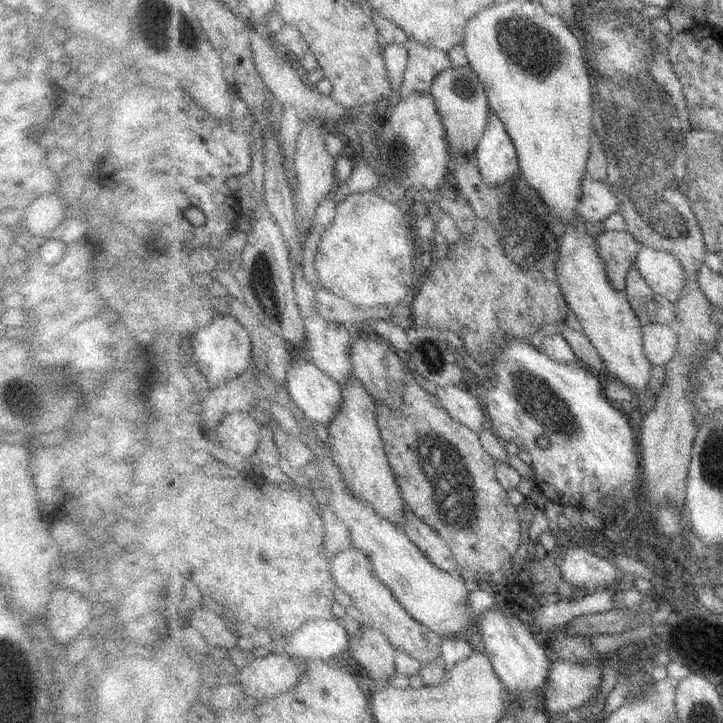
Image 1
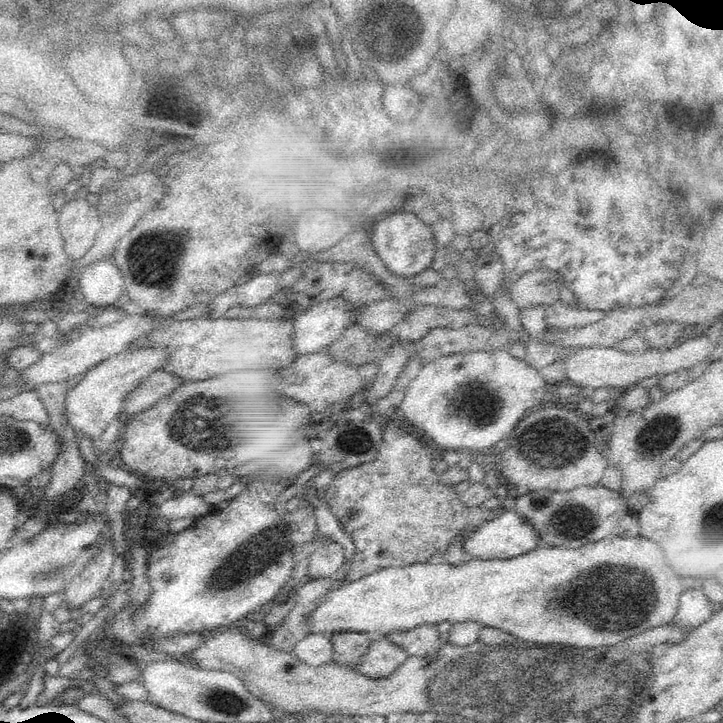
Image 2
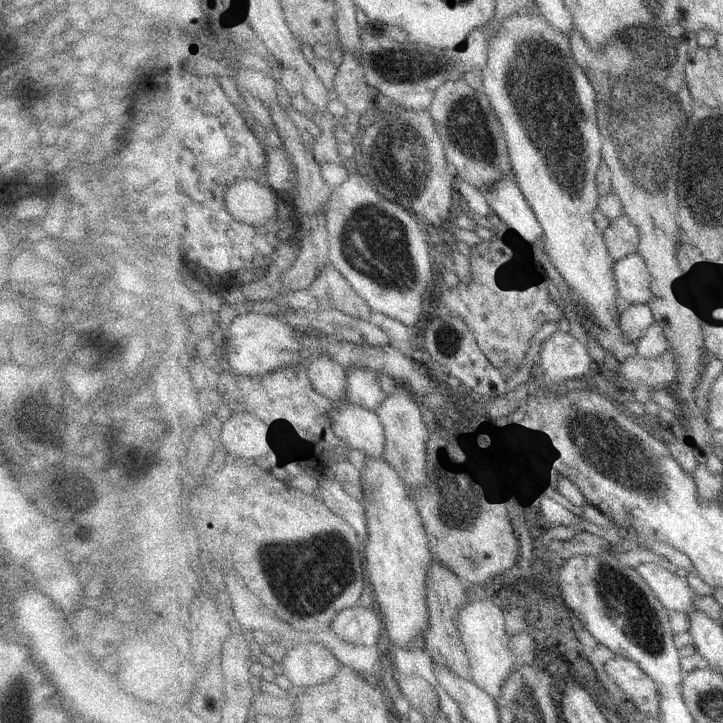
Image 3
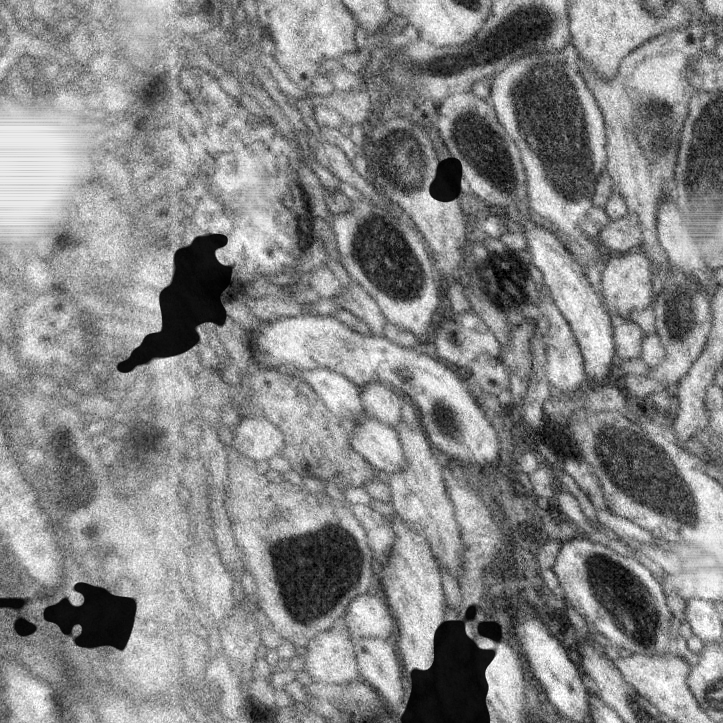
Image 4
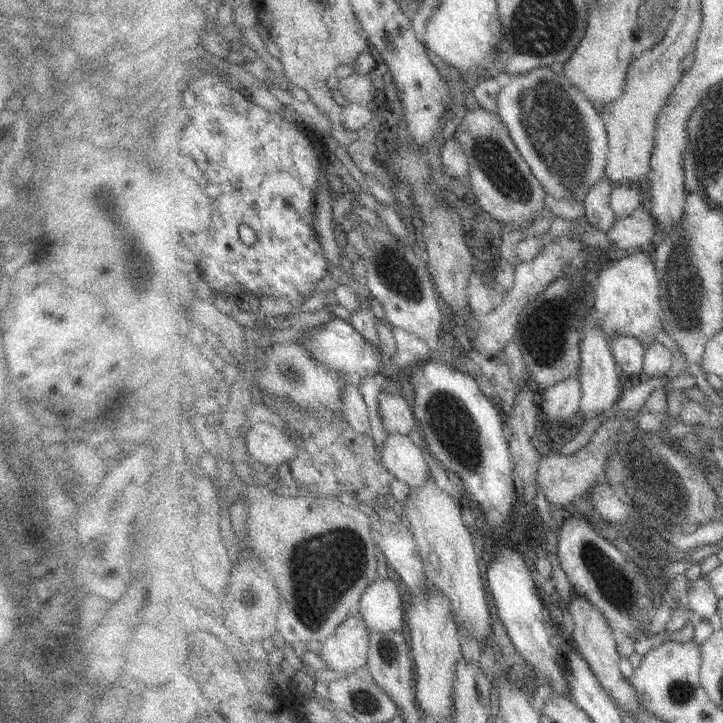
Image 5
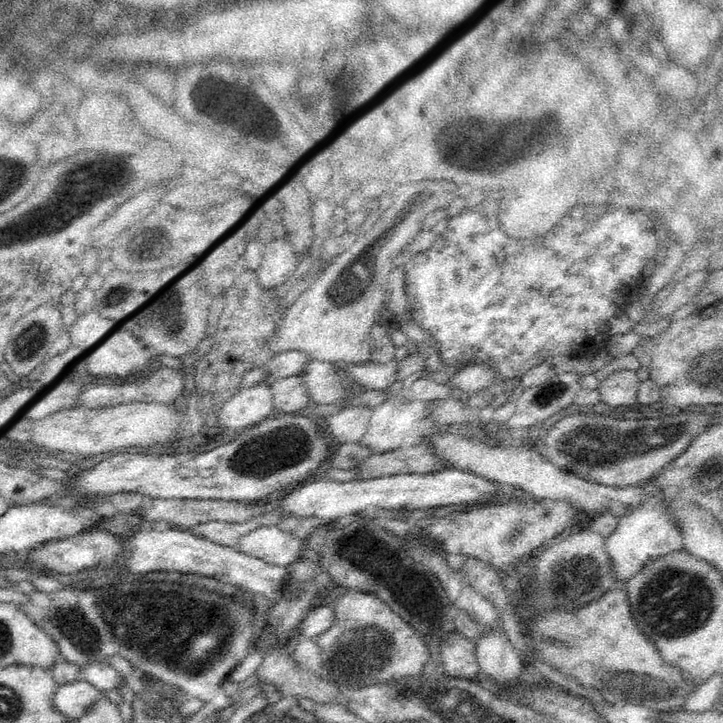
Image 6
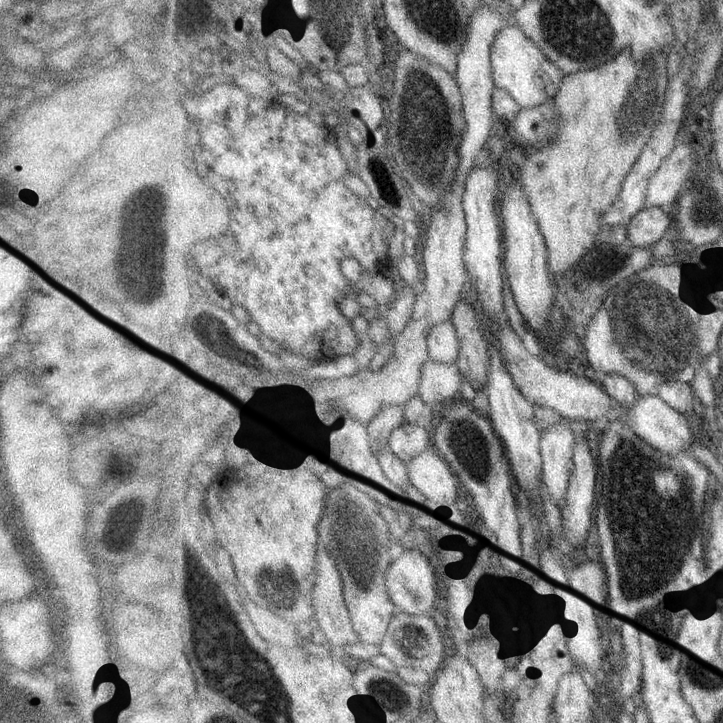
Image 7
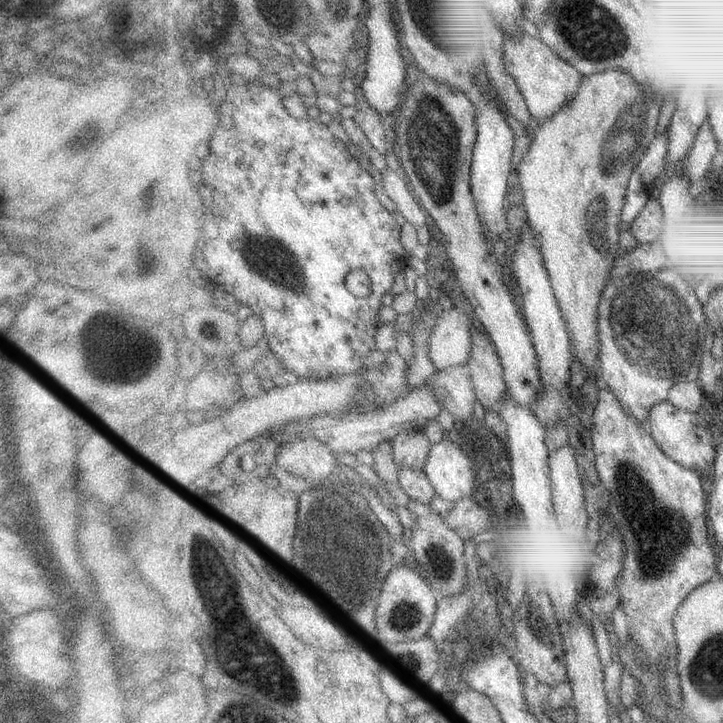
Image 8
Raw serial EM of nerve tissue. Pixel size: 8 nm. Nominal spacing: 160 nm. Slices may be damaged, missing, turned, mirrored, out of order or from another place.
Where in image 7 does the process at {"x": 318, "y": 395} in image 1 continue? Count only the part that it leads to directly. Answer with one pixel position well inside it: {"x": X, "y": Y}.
{"x": 429, "y": 473}

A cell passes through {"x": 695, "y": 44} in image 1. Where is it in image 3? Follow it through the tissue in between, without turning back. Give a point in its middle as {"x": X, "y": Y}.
{"x": 710, "y": 74}

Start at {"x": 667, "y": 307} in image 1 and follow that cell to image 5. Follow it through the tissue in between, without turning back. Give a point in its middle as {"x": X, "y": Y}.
{"x": 630, "y": 352}

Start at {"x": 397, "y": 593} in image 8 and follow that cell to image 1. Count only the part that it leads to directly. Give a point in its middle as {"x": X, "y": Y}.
{"x": 325, "y": 640}

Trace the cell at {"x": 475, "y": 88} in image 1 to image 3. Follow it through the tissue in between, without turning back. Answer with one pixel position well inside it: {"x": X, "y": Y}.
{"x": 466, "y": 118}

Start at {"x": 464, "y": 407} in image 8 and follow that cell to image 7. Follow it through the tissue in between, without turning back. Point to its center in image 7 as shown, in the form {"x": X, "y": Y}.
{"x": 441, "y": 383}

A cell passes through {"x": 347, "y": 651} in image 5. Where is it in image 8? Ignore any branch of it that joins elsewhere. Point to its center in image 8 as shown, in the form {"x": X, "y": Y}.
{"x": 336, "y": 532}

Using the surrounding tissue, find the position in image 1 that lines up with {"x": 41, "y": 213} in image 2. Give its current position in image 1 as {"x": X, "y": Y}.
{"x": 288, "y": 707}

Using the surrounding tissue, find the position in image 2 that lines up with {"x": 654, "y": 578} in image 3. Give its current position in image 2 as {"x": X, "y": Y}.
{"x": 85, "y": 599}

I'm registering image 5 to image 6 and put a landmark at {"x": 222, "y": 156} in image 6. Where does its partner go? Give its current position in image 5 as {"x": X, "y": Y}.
{"x": 167, "y": 534}

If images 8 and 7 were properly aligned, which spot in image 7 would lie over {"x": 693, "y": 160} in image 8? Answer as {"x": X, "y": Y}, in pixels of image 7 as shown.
{"x": 693, "y": 161}

